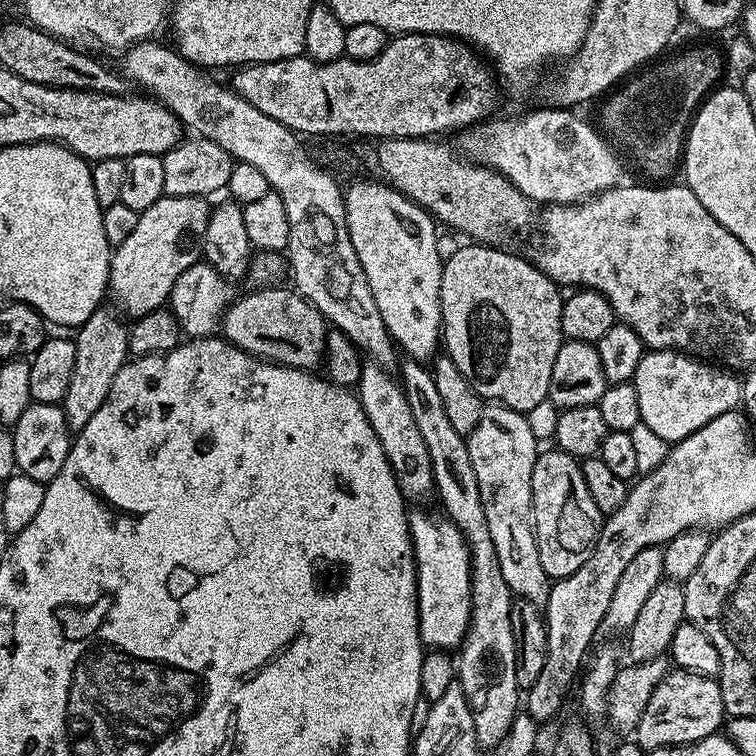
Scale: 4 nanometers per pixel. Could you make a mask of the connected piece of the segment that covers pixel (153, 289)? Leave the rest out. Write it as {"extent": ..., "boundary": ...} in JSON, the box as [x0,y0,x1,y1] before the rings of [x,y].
{"extent":[108,195,210,318],"boundary":[[[163,195],[158,202],[154,202],[154,206],[140,213],[138,227],[126,237],[126,242],[115,245],[110,262],[108,292],[111,299],[113,296],[120,303],[121,313],[129,312],[132,318],[139,318],[169,303],[174,282],[178,282],[178,278],[201,259],[210,211],[208,203],[209,201],[202,196]]]}

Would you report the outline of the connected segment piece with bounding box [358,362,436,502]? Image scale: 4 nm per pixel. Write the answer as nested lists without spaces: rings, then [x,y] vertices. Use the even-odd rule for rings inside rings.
[[[365,363],[360,370],[358,395],[362,410],[366,410],[366,418],[370,418],[370,426],[374,426],[374,434],[378,434],[378,442],[382,442],[386,462],[390,462],[390,470],[394,470],[398,490],[405,501],[424,500],[428,495],[431,497],[436,483],[430,453],[426,451],[426,442],[418,431],[418,422],[414,422],[414,414],[410,414],[410,402],[406,402],[406,394],[393,373],[376,363]]]

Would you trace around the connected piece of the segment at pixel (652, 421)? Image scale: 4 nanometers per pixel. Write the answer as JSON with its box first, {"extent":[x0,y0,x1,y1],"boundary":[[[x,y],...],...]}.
{"extent":[630,348,742,442],"boundary":[[[672,348],[645,351],[630,381],[638,390],[640,423],[650,426],[658,438],[675,442],[694,434],[694,430],[702,430],[718,414],[737,411],[742,400],[741,377],[723,366],[708,363],[712,362]]]}

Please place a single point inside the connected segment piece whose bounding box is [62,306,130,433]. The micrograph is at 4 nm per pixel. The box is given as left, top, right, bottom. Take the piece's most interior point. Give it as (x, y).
(101, 350)

